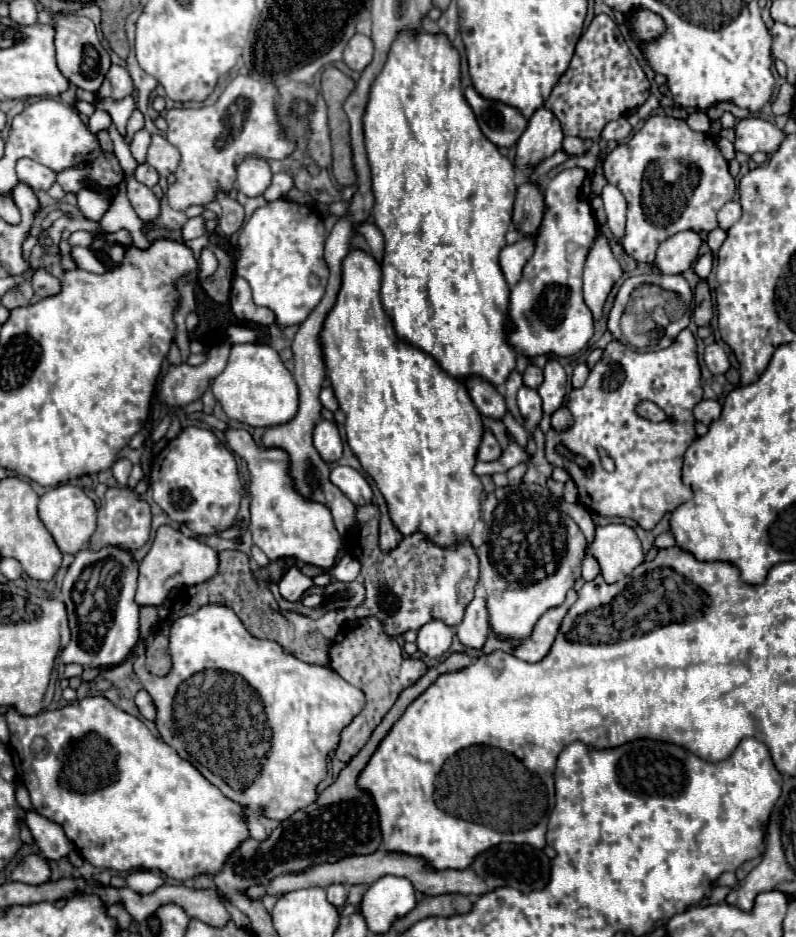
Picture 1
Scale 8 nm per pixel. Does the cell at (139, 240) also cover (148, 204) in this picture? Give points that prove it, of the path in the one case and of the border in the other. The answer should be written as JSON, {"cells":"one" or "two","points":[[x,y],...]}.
{"cells":"two","points":[[126,179],[126,191],[132,209],[137,213],[137,216],[139,216],[139,218],[146,223]]}

